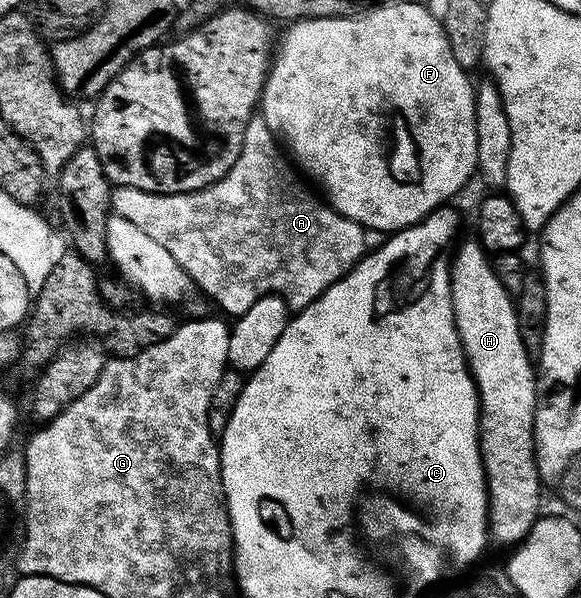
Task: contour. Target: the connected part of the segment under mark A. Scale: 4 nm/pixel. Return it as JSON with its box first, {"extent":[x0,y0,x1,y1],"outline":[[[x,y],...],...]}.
{"extent":[111,115,368,318],"outline":[[[255,115],[248,123],[248,131],[244,133],[244,147],[240,147],[240,159],[236,159],[232,171],[228,171],[228,175],[224,175],[214,185],[210,185],[206,189],[198,189],[195,193],[149,193],[120,185],[111,192],[111,210],[120,214],[124,219],[129,219],[131,223],[136,223],[136,227],[140,227],[140,231],[152,235],[152,239],[156,239],[156,243],[160,243],[160,247],[164,247],[164,251],[168,251],[168,255],[172,255],[172,259],[176,259],[176,263],[180,263],[184,272],[194,280],[195,286],[201,292],[203,289],[207,293],[205,296],[211,302],[214,300],[224,312],[231,313],[231,318],[238,318],[244,311],[248,311],[248,307],[252,307],[252,303],[256,303],[256,299],[267,297],[269,293],[283,297],[291,311],[303,309],[312,304],[320,295],[324,295],[324,291],[328,291],[328,287],[336,284],[341,277],[351,273],[358,262],[366,256],[368,250],[364,245],[365,229],[361,225],[357,225],[352,219],[337,213],[325,200],[319,199],[317,201],[298,182],[298,177],[294,174],[295,166],[289,160],[286,162],[282,158],[281,148],[283,149],[283,146],[280,144],[279,138],[270,130],[265,119],[260,115]]]}

